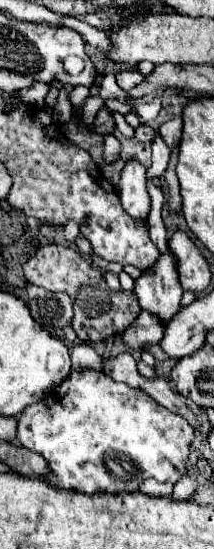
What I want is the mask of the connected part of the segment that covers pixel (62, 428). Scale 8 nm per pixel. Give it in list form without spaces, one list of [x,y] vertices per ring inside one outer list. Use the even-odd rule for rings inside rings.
[[[72,370],[70,376],[52,392],[52,396],[24,408],[24,412],[18,416],[16,438],[20,444],[24,444],[24,448],[44,456],[48,462],[50,480],[62,490],[82,490],[86,494],[122,490],[134,492],[146,478],[156,478],[158,482],[170,480],[174,484],[186,472],[188,448],[194,440],[194,428],[184,418],[168,412],[168,408],[144,392],[130,388],[128,384],[110,380],[110,376],[100,372]]]

